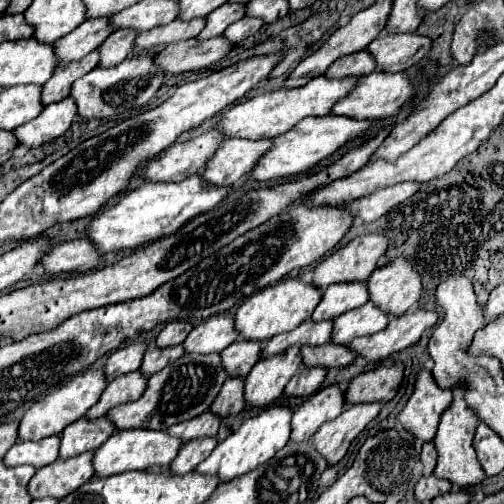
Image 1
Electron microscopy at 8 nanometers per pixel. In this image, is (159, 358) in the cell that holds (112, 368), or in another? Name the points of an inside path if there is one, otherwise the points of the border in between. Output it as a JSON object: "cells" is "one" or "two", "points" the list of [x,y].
{"cells":"two","points":[[140,370],[140,367],[143,363],[144,355],[147,353],[148,350]]}

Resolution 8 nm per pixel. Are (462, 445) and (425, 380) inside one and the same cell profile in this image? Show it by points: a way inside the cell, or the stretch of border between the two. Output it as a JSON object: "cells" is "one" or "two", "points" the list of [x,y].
{"cells":"two","points":[[433,441],[435,439],[442,415],[448,410],[448,407],[450,407],[450,405],[452,405],[453,403],[453,390]]}

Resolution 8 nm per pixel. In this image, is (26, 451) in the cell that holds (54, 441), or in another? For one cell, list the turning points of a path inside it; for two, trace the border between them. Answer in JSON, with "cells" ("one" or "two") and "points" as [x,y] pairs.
{"cells":"one","points":[[35,459]]}

